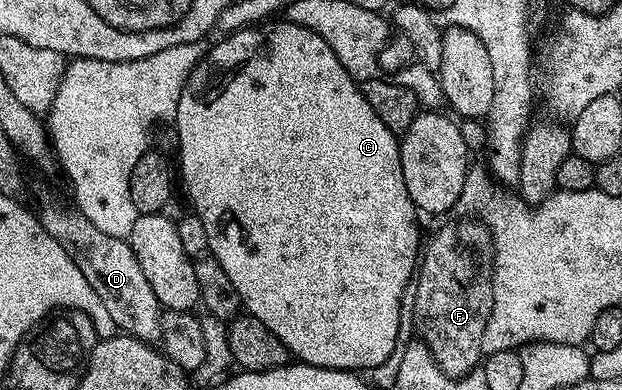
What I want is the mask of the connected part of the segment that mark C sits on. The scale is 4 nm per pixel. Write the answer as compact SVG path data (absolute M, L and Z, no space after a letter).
M287 19L275 21L254 24L221 36L221 41L205 52L188 76L174 118L176 137L180 140L178 173L184 176L184 189L192 200L191 212L202 219L202 227L206 227L208 253L222 267L222 271L226 271L230 283L234 283L234 291L238 291L240 304L247 316L262 319L262 323L266 323L266 327L270 327L270 331L282 339L297 362L319 369L373 371L390 359L402 334L399 309L402 307L402 297L413 284L418 258L422 253L420 217L403 178L401 142L397 134L392 133L382 119L378 119L374 107L366 103L363 88L348 74L346 67L338 63L338 55L330 51L330 43L326 43L322 35L314 35L314 31L298 27Z

